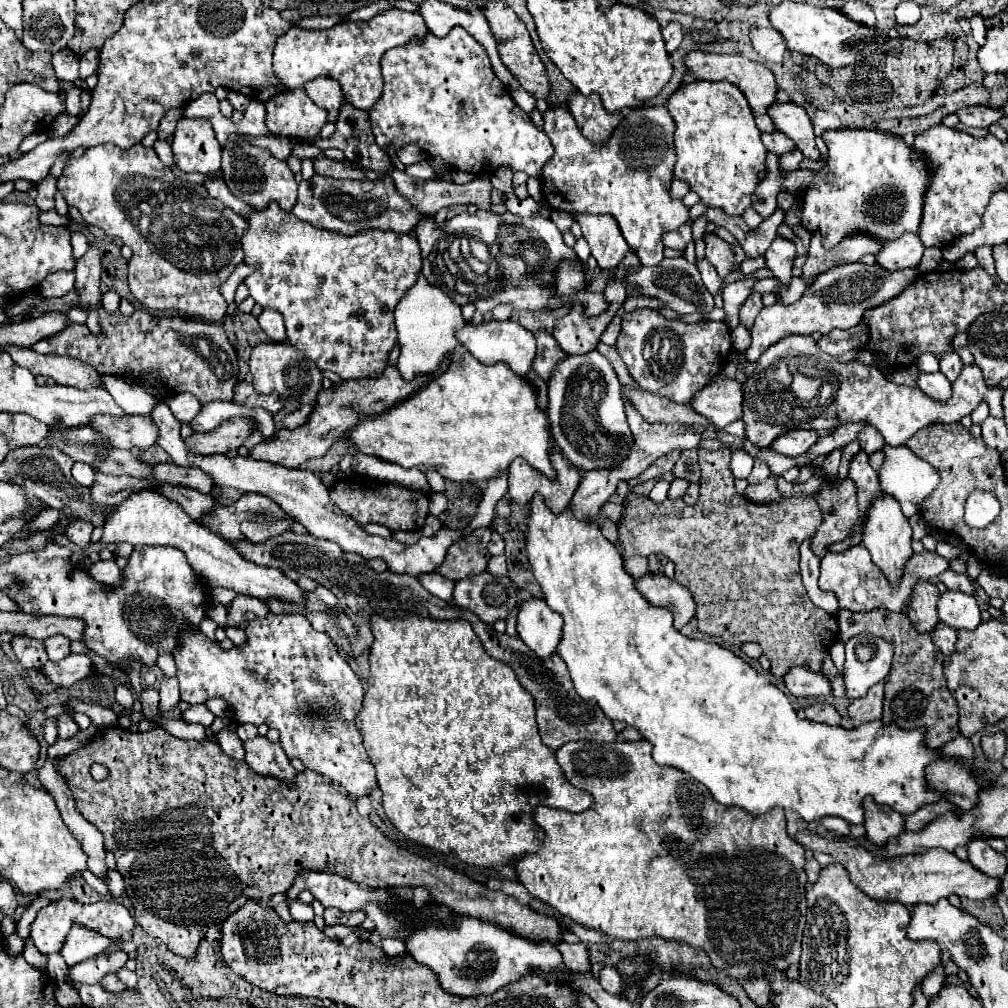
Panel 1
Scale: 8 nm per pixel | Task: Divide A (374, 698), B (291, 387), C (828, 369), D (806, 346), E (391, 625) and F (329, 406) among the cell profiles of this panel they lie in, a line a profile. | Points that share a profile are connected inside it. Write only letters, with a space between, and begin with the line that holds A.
A E
B
C D
F

